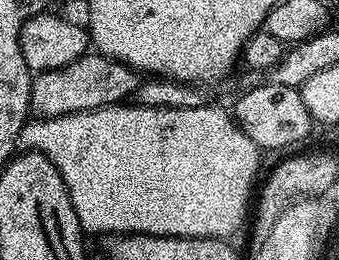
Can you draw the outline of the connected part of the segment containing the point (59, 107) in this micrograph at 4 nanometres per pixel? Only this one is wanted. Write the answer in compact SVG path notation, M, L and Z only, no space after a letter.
M87 53L66 67L34 74L29 105L37 117L97 111L100 107L124 104L135 93L138 82L138 72L126 63L100 53Z

